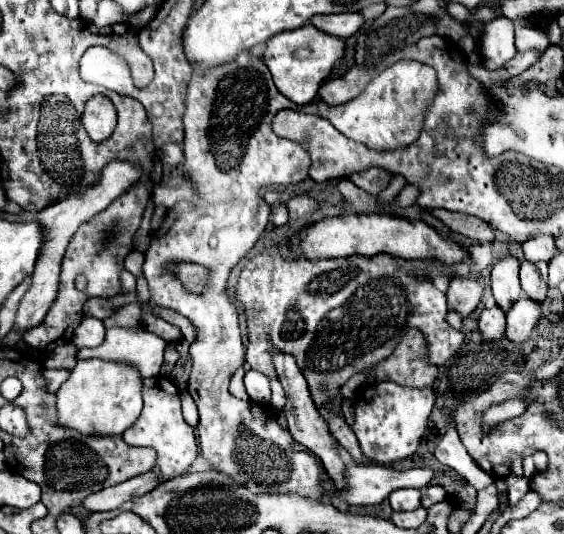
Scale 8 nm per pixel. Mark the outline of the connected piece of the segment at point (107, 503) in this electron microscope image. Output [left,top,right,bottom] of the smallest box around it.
[83,473,159,513]

